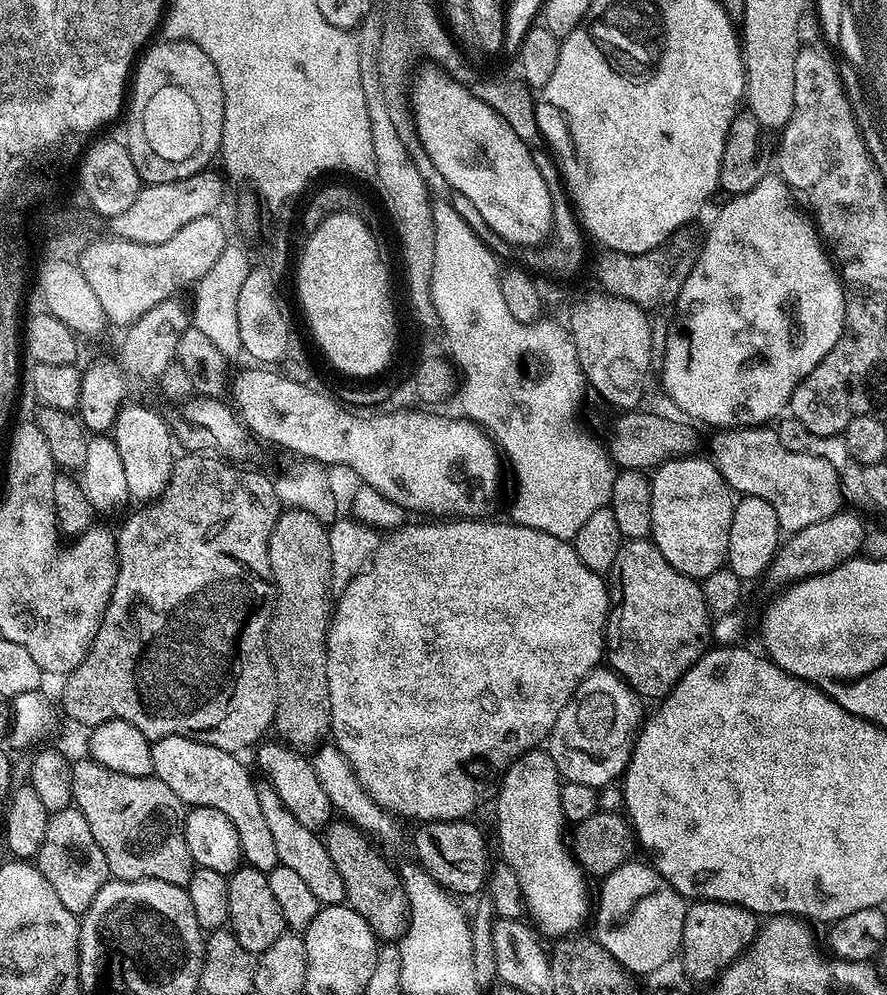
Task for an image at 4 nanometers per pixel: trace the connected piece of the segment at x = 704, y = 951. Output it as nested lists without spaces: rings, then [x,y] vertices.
[[[703,898],[689,903],[680,943],[685,970],[696,978],[715,979],[751,943],[757,927],[757,913],[748,912],[737,904]]]

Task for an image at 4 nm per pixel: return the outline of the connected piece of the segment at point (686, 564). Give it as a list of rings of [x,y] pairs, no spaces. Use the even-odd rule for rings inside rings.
[[[711,459],[671,460],[651,473],[652,534],[651,541],[682,574],[702,582],[714,570],[725,567],[730,546],[730,522],[734,493],[724,475]]]

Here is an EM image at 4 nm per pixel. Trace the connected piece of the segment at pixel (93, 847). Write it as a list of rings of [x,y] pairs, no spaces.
[[[74,806],[49,815],[34,863],[46,882],[54,886],[54,894],[58,894],[62,906],[77,914],[88,911],[90,902],[98,898],[98,890],[102,890],[102,886],[110,879],[106,854],[102,854],[102,846],[94,842],[94,834],[90,834],[90,822],[86,822],[84,815]]]

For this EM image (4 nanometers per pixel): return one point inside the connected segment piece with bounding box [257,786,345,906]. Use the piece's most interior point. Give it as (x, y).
(304, 851)

